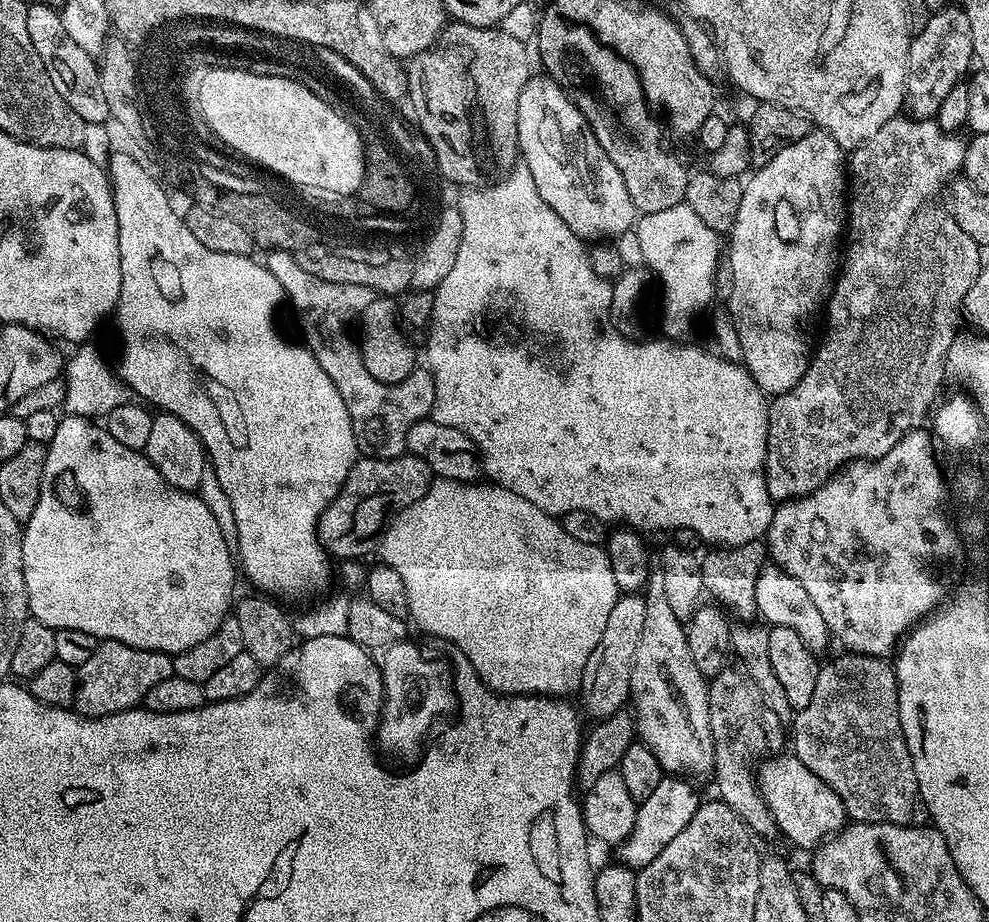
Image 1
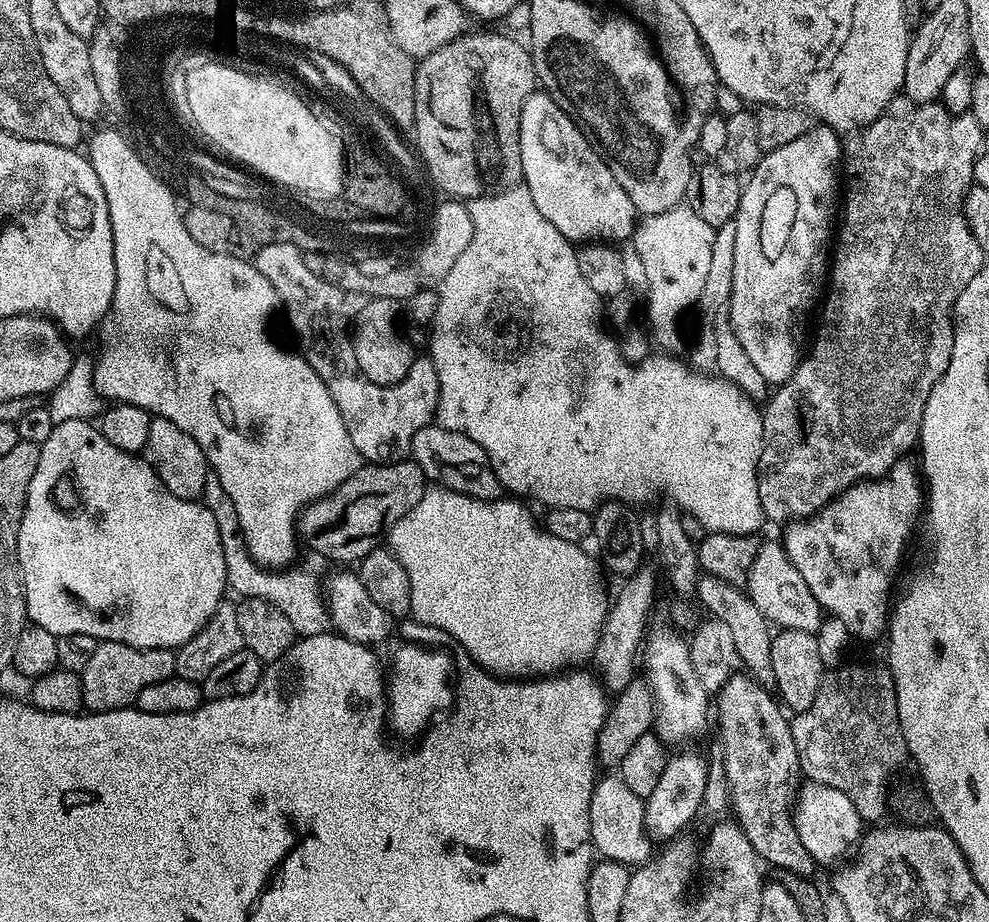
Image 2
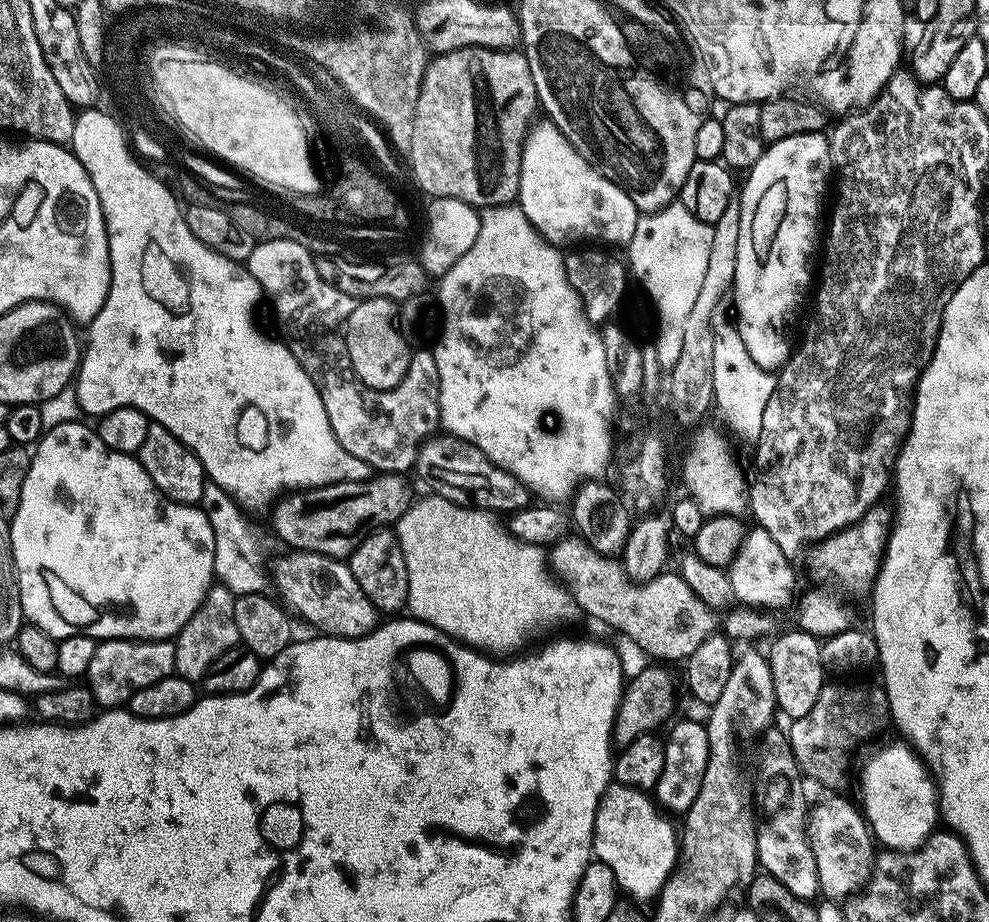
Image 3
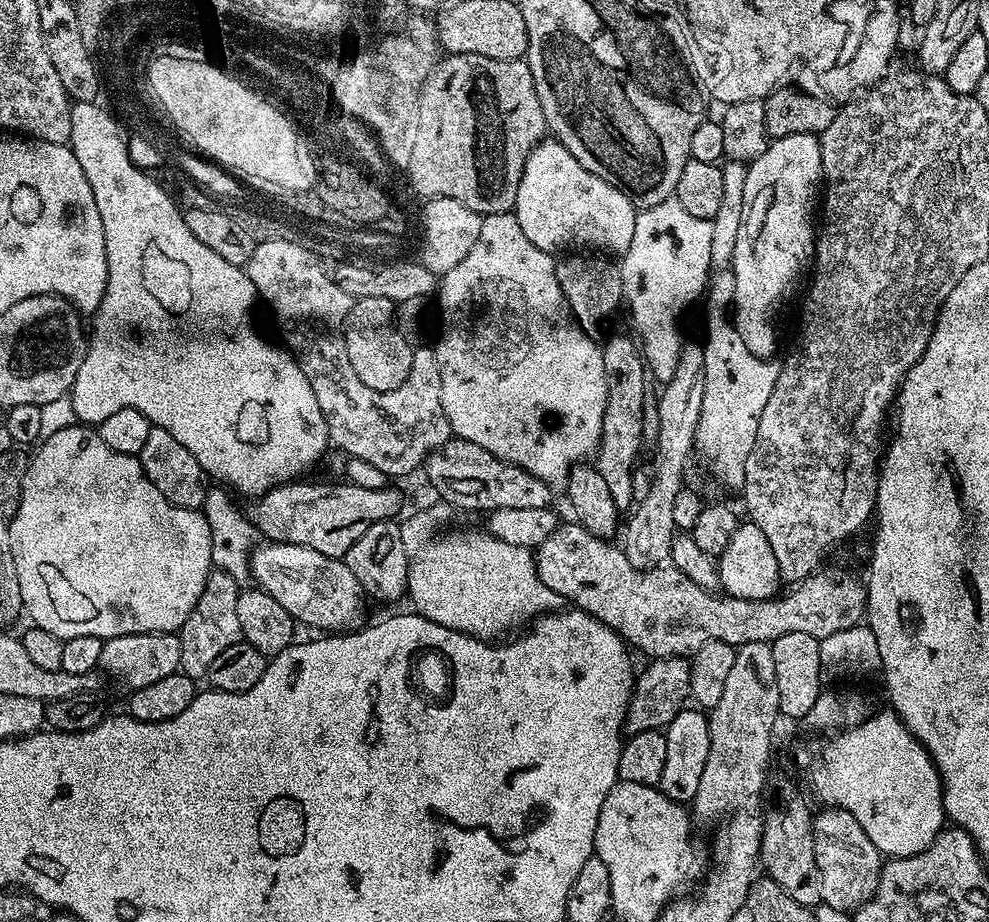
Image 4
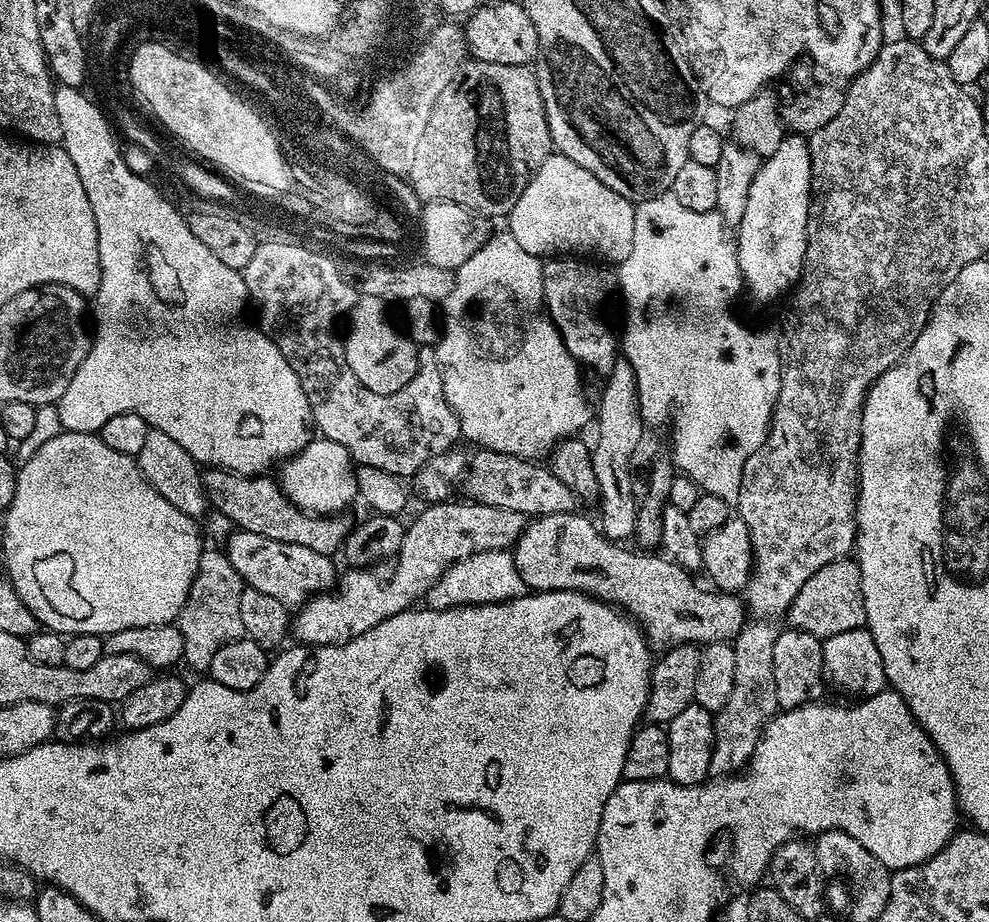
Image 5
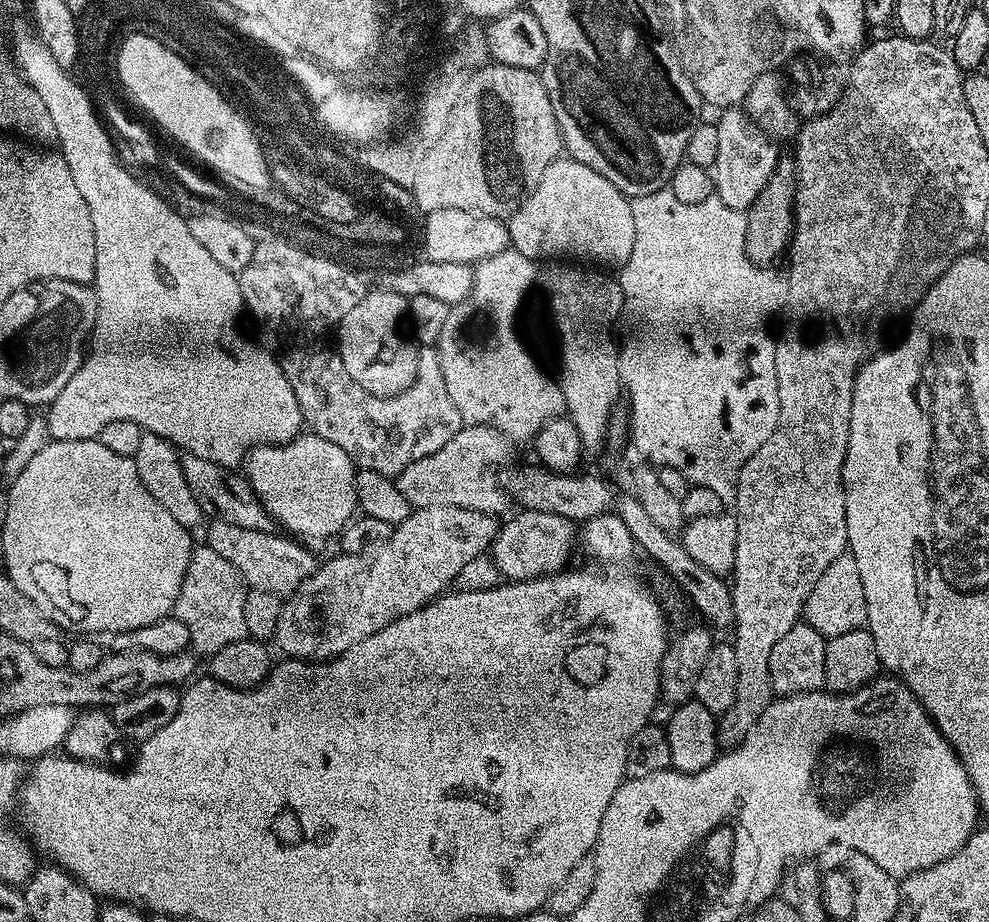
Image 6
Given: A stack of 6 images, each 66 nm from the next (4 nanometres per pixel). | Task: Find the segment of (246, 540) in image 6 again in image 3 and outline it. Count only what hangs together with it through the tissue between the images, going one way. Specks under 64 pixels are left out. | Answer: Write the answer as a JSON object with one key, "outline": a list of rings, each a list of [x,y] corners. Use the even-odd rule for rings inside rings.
{"outline":[[[293,551],[292,556],[284,557],[274,568],[274,582],[283,597],[281,599],[287,604],[293,604],[310,623],[325,636],[341,636],[347,640],[356,640],[360,636],[370,634],[378,627],[378,613],[370,598],[362,594],[362,586],[354,582],[354,574],[350,574],[347,563],[335,556],[323,556],[317,552]]]}

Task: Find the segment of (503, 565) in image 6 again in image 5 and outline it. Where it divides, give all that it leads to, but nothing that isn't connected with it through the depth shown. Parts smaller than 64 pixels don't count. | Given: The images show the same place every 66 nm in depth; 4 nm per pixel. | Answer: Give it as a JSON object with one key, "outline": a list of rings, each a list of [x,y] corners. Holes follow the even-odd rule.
{"outline":[[[582,512],[546,514],[525,523],[523,534],[511,549],[525,589],[582,592],[602,600],[631,616],[660,650],[678,644],[703,646],[735,641],[746,623],[746,604],[739,595],[719,590],[703,592],[696,585],[697,577],[687,568],[660,554],[631,552],[623,543],[608,539]]]}

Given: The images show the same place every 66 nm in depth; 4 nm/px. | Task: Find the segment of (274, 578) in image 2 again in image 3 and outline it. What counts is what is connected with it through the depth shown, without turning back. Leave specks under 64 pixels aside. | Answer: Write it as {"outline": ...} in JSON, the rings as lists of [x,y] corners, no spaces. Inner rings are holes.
{"outline":[[[205,483],[199,507],[203,508],[210,522],[210,530],[214,530],[214,570],[215,579],[237,596],[246,594],[267,593],[270,586],[270,572],[264,569],[264,560],[260,557],[260,548],[256,545],[256,536],[248,525],[249,517],[245,509],[236,503],[236,499],[217,484]]]}

